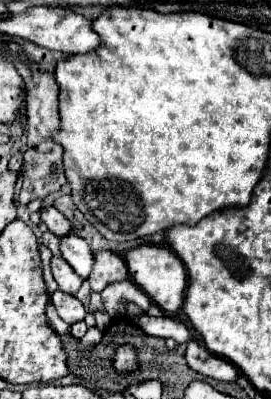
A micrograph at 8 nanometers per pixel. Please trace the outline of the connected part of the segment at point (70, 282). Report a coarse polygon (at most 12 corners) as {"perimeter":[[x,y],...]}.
{"perimeter":[[61,256],[51,270],[61,292],[75,294],[83,280]]}

